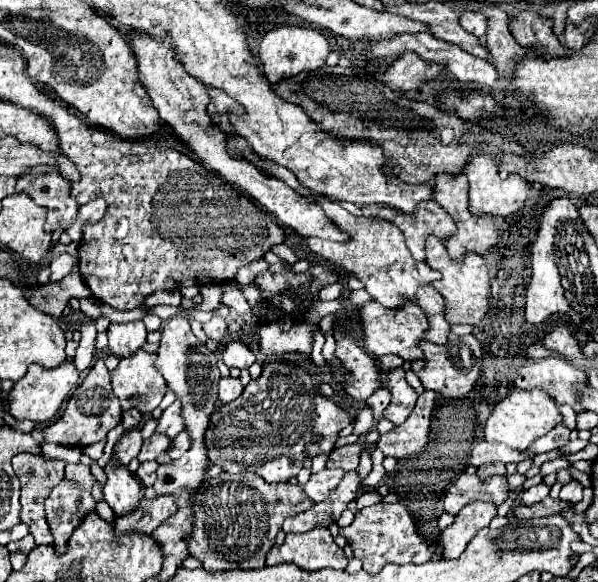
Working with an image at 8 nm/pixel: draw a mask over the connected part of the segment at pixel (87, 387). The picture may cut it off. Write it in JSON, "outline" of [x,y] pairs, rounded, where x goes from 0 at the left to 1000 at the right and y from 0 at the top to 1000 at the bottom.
{"outline":[[[162,617],[162,624],[145,641],[142,655],[132,662],[129,672],[132,675],[122,675],[122,682],[115,682],[105,713],[92,727],[85,727],[79,737],[72,737],[75,758],[119,765],[119,768],[142,768],[176,754],[176,747],[202,723],[202,696],[186,668],[182,634],[176,631],[172,617]]]}

